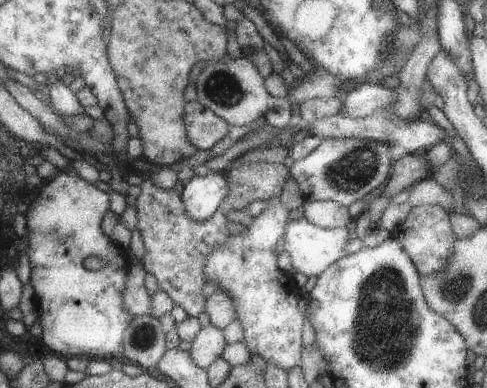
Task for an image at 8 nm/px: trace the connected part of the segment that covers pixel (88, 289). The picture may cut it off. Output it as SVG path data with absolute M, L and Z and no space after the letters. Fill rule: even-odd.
M57 169L54 178L37 183L35 204L31 207L26 224L24 239L29 248L28 254L32 264L32 286L40 296L42 312L41 322L44 328L44 342L64 356L83 356L93 359L117 358L123 355L123 340L126 329L135 316L124 310L124 290L128 280L131 259L126 258L124 250L110 239L103 229L104 219L111 212L112 191L105 192L93 183L84 180L78 172L66 172ZM90 256L103 259L105 265L97 271L89 270L84 262Z

